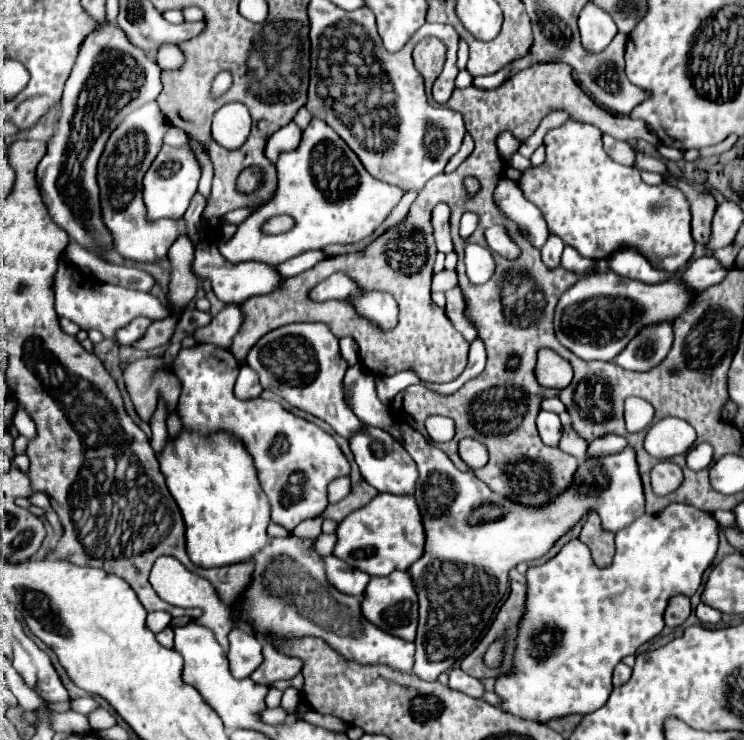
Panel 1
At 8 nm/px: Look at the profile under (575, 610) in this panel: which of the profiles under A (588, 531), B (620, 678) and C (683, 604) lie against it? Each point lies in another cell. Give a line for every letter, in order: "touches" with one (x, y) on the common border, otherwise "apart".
A: touches (591, 555)
B: touches (612, 674)
C: touches (669, 601)

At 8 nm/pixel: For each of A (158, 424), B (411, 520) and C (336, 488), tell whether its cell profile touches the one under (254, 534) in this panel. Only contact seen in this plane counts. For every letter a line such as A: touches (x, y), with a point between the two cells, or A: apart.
A: touches (163, 449)
B: apart
C: apart

